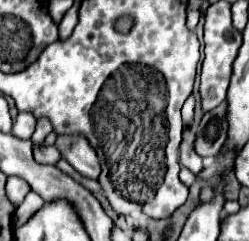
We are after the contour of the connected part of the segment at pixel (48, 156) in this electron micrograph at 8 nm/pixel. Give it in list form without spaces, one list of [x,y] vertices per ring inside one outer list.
[[[54,145],[50,147],[34,147],[34,159],[38,163],[44,163],[44,165],[56,165],[60,161],[60,151],[56,151]]]

